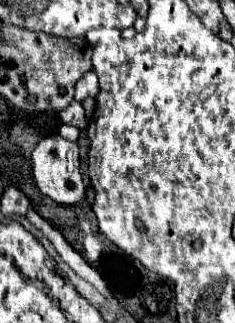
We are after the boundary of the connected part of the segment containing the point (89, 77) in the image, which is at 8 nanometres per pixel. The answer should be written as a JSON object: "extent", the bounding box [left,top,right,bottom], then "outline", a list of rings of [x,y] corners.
{"extent":[75,71,99,101],"outline":[[[93,71],[85,73],[77,85],[75,85],[75,99],[77,101],[83,101],[85,97],[97,97],[97,91],[99,91],[99,83],[97,83],[97,75]]]}

